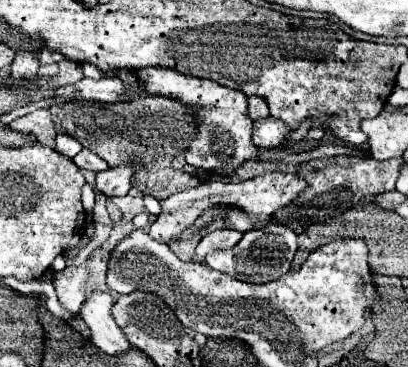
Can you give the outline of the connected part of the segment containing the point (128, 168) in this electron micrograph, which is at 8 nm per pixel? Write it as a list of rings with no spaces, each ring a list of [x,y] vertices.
[[[138,158],[128,160],[122,166],[108,168],[96,174],[96,186],[100,192],[104,192],[108,198],[112,196],[126,196],[132,188],[132,176],[138,168]]]

